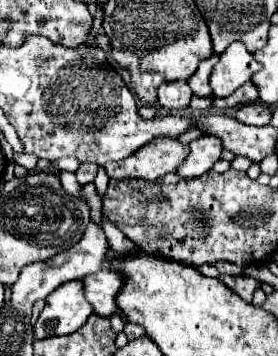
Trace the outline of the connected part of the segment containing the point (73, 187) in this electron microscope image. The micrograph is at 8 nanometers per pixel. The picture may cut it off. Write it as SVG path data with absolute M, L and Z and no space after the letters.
M60 171L60 180L65 192L70 193L75 198L83 200L80 196L82 186L77 182L75 173Z

